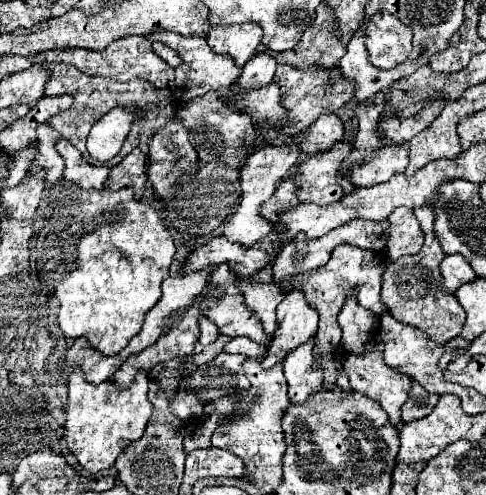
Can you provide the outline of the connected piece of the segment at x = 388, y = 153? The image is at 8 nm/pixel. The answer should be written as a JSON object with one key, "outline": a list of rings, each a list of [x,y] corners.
{"outline":[[[384,145],[378,149],[374,159],[364,165],[354,165],[344,177],[354,187],[374,187],[378,183],[388,181],[396,173],[404,173],[408,165],[408,153],[402,145]]]}

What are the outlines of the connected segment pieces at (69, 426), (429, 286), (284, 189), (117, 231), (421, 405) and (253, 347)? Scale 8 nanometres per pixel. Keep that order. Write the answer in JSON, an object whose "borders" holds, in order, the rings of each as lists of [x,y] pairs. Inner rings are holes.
{"borders":[[[[80,369],[70,375],[64,433],[68,449],[74,453],[74,457],[86,471],[98,473],[110,469],[116,457],[128,447],[128,443],[144,435],[144,429],[152,415],[152,403],[148,401],[146,393],[146,373],[138,373],[138,377],[128,389],[118,389],[110,381],[104,381],[102,385],[90,385],[84,381]]],[[[418,207],[418,209],[414,209],[414,213],[422,225],[422,231],[426,233],[426,241],[424,241],[420,253],[406,255],[406,257],[400,257],[398,261],[386,263],[386,269],[382,273],[382,301],[388,307],[388,313],[394,315],[400,323],[422,329],[436,343],[448,343],[450,339],[460,335],[466,313],[458,305],[454,295],[444,295],[440,291],[442,275],[438,273],[438,265],[444,259],[444,253],[432,231],[434,211],[430,207]]],[[[284,179],[278,187],[276,193],[270,197],[270,201],[266,201],[262,205],[262,213],[266,213],[268,221],[276,221],[278,219],[278,211],[286,209],[286,207],[294,207],[298,205],[298,197],[296,197],[296,187],[292,179]]],[[[66,181],[62,189],[44,189],[42,205],[34,217],[34,229],[30,267],[46,287],[56,291],[60,299],[58,321],[64,335],[70,339],[86,337],[88,345],[102,355],[120,353],[142,329],[144,315],[160,301],[162,281],[170,275],[176,247],[156,209],[136,201],[132,189],[82,191]]],[[[412,383],[410,389],[410,399],[406,401],[406,405],[402,405],[402,421],[416,421],[416,419],[424,419],[432,413],[432,409],[438,405],[438,395],[428,393],[420,383]]],[[[234,337],[230,343],[226,343],[226,353],[242,353],[246,357],[264,357],[266,355],[266,345],[254,343],[246,337]]]]}

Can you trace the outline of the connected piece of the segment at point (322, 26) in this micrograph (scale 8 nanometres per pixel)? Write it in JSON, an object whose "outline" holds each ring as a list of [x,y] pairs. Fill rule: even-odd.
{"outline":[[[324,3],[316,9],[314,23],[306,29],[298,45],[286,53],[272,53],[276,63],[294,65],[298,69],[332,69],[338,67],[338,61],[344,57],[346,47],[338,39],[338,29],[334,29],[332,9]]]}

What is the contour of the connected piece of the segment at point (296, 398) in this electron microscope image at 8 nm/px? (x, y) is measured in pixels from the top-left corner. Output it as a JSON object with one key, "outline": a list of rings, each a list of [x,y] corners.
{"outline":[[[314,339],[310,345],[300,345],[284,361],[284,377],[288,381],[288,397],[292,405],[302,405],[308,395],[322,387],[322,369],[314,369]]]}

